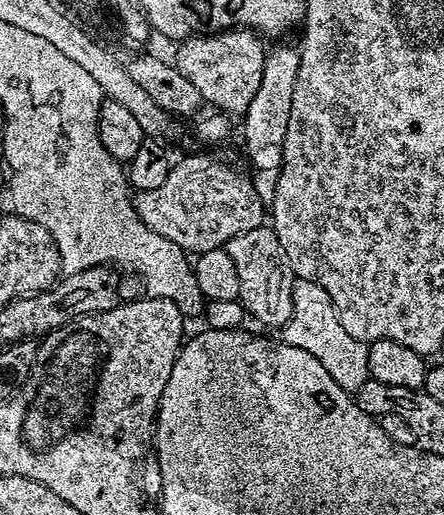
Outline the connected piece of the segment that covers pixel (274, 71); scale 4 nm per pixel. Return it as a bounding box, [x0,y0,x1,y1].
[241,43,299,203]

